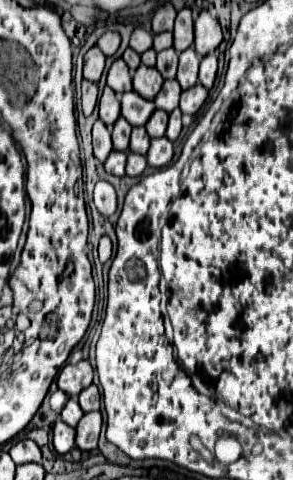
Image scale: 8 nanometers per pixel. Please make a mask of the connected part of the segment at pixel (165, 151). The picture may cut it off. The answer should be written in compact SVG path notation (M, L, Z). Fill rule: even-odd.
M160 137L160 139L152 139L150 149L146 153L148 165L154 169L162 169L172 161L172 143L168 141L168 137Z

